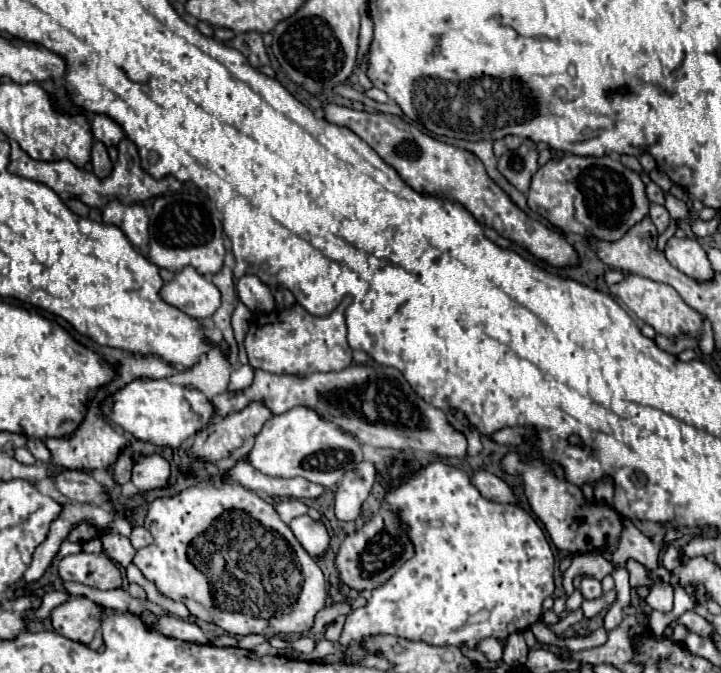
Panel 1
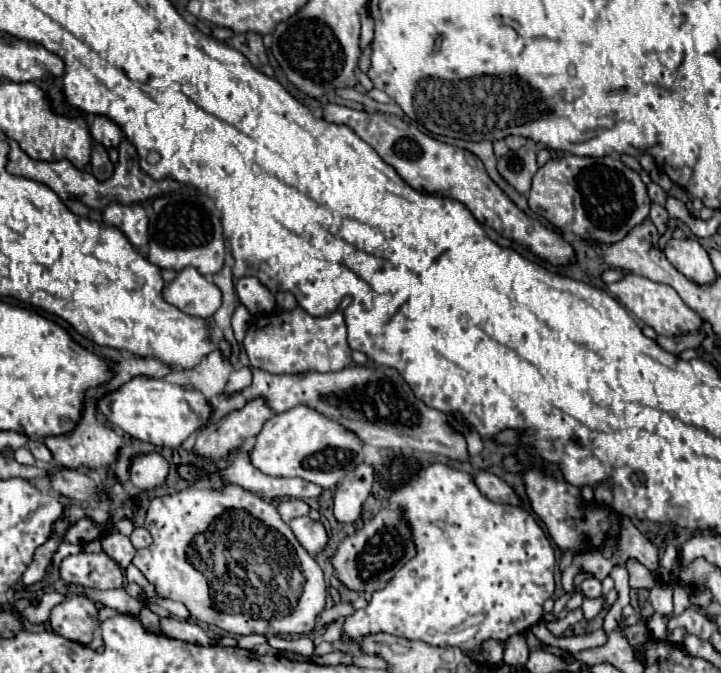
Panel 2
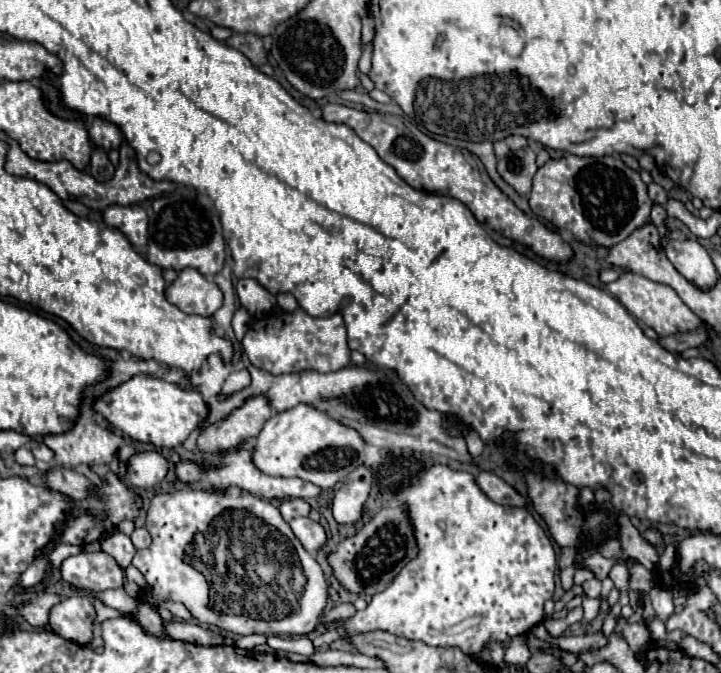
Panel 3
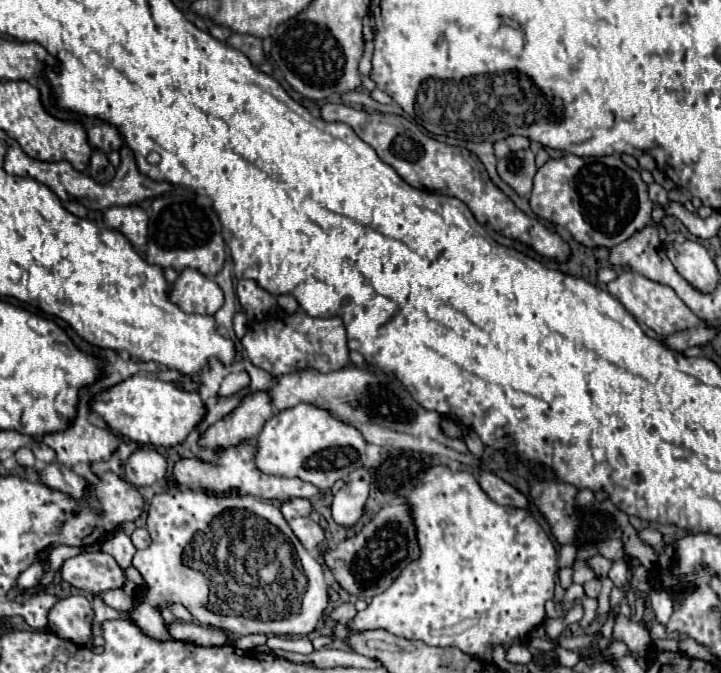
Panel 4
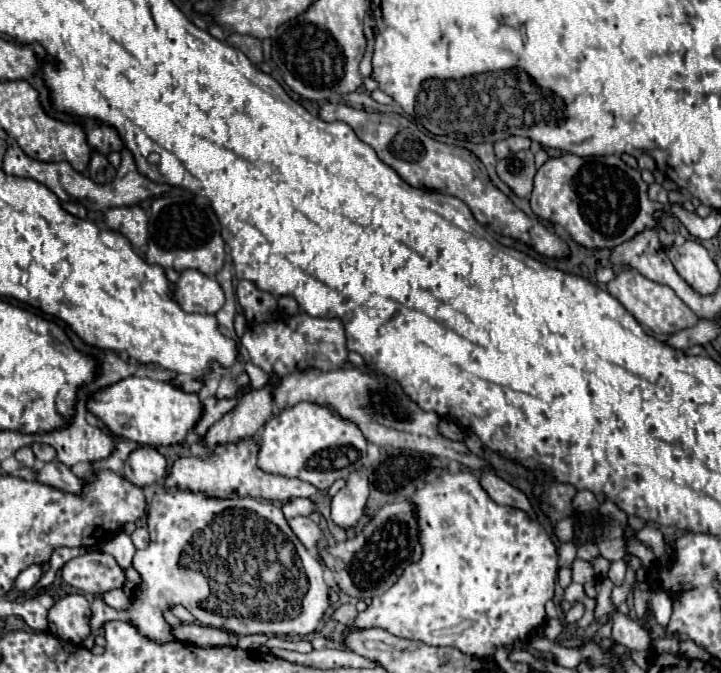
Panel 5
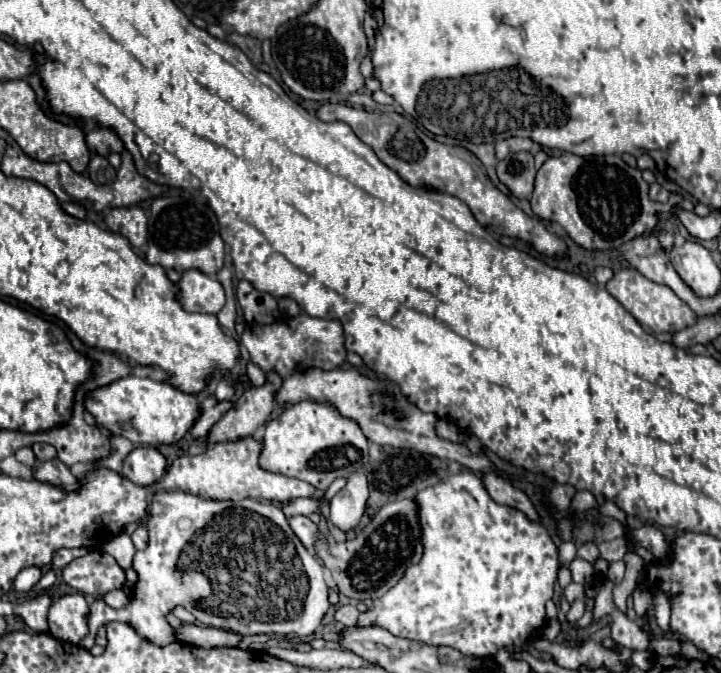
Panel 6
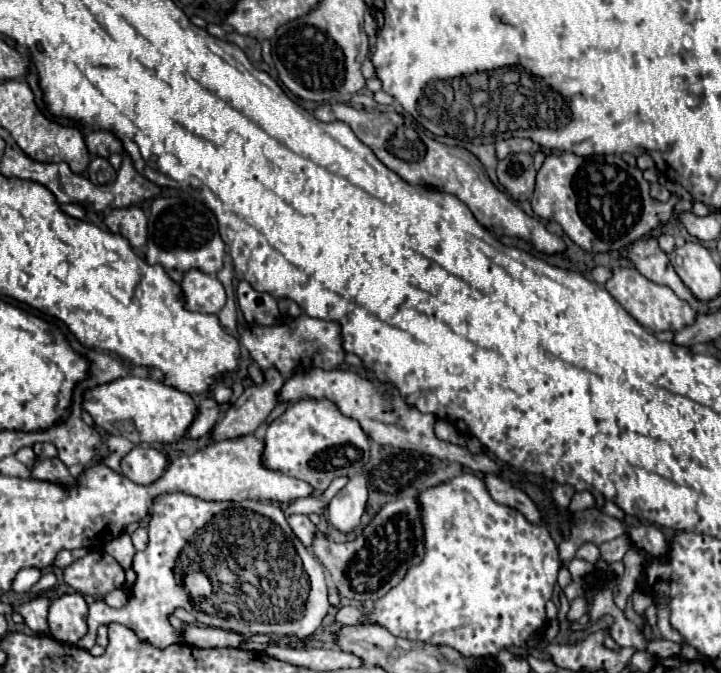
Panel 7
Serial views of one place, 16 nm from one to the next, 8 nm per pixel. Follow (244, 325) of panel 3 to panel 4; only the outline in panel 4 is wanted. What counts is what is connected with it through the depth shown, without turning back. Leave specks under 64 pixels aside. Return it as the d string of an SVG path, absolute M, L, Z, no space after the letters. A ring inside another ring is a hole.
M239 310L236 312L233 318L233 328L237 338L240 340L247 331L248 319L244 310Z

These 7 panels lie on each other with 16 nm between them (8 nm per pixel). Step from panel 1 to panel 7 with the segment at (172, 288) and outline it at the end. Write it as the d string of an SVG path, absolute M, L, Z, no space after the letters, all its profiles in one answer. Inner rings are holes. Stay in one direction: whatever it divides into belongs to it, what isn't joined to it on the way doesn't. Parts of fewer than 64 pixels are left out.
M200 270L184 272L180 288L184 294L184 308L190 312L218 314L226 304L224 286L214 276Z

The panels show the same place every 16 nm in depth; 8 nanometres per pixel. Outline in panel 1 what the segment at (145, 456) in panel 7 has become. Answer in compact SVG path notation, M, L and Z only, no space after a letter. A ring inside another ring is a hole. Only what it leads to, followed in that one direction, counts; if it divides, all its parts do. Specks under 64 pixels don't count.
M154 454L136 460L136 468L132 470L132 484L140 492L168 488L168 480L170 480L170 464L162 456Z

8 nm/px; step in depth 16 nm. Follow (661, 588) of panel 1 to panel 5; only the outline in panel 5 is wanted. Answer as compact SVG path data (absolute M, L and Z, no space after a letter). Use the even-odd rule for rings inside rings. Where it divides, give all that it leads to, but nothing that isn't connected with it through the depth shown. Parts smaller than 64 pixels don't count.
M664 590L652 592L650 604L652 604L652 610L654 610L656 622L666 628L666 624L668 624L668 620L670 620L670 614L672 614L672 598L670 598L670 594L664 592Z

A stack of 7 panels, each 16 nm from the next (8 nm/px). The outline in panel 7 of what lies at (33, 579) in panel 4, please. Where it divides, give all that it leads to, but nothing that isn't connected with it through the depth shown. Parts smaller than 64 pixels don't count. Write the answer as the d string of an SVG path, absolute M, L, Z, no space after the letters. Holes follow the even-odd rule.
M26 568L26 570L20 570L16 580L14 580L14 592L28 592L38 580L40 580L42 572L38 568Z

